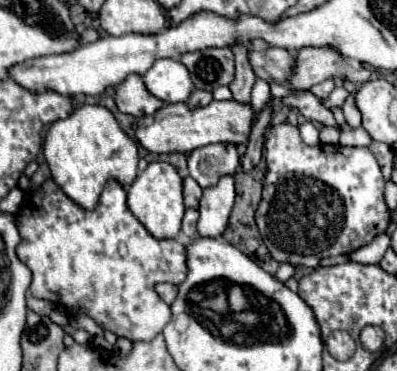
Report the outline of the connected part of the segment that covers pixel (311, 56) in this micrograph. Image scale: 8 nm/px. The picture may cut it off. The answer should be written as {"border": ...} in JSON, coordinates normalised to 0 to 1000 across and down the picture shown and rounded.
{"border":[[[826,121],[821,127],[766,127],[746,148],[746,191],[730,208],[730,235],[746,245],[776,245],[786,229],[816,213],[836,213],[836,208],[866,208],[882,224],[922,224],[932,213],[932,191],[917,181],[887,181],[846,132],[831,132]]]}

